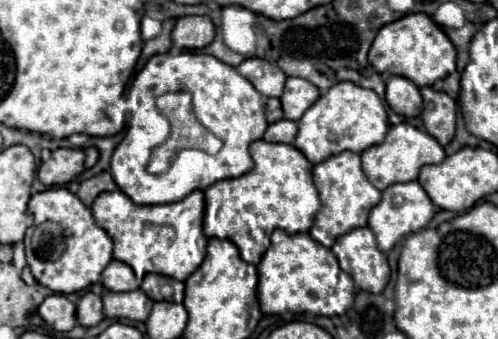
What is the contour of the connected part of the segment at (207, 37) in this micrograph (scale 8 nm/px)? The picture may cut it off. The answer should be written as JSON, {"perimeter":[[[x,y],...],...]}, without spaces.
{"perimeter":[[[183,16],[177,18],[171,40],[181,50],[199,50],[211,44],[215,26],[209,16]]]}

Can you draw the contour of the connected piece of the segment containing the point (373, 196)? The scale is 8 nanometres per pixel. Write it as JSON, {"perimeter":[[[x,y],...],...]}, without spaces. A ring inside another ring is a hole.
{"perimeter":[[[341,152],[313,166],[313,180],[321,198],[321,210],[315,216],[315,224],[309,230],[313,240],[331,248],[337,236],[347,234],[353,228],[367,224],[369,210],[381,200],[381,192],[367,180],[361,170],[361,158],[355,152]]]}

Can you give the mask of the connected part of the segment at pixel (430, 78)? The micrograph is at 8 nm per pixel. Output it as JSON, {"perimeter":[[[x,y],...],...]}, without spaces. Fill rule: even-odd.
{"perimeter":[[[405,14],[403,18],[385,24],[377,32],[377,38],[369,50],[369,62],[379,74],[389,72],[409,78],[419,88],[433,86],[435,80],[455,72],[455,46],[445,36],[445,32],[431,20],[429,14]]]}

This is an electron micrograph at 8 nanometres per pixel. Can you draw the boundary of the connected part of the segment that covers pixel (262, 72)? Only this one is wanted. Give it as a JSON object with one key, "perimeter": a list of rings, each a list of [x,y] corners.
{"perimeter":[[[263,58],[243,60],[237,66],[237,72],[241,76],[245,76],[257,88],[257,92],[261,92],[263,96],[279,98],[283,94],[283,86],[285,86],[287,76],[283,74],[283,70],[279,66],[273,66]]]}

